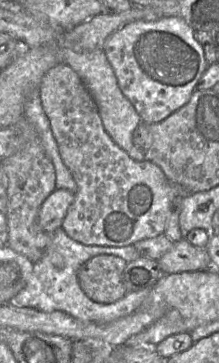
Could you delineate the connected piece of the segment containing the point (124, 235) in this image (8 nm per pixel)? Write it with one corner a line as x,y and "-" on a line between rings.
57,64
49,69
42,78
39,90
59,153
77,185
74,201
62,223
66,234
84,245
110,247
129,246
142,239
163,234
174,198
187,192
181,186
171,183
157,165
147,160
132,159
111,139
103,127
95,101
70,66

